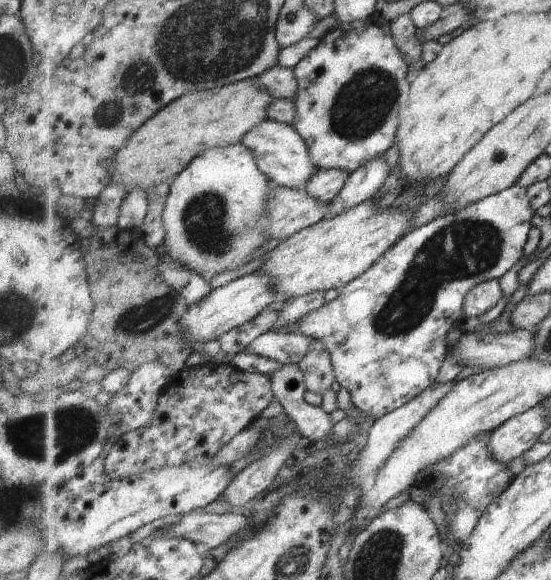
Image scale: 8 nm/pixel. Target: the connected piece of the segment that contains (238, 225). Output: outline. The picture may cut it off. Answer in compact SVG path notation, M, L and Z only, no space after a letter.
M243 143L206 150L202 155L196 156L170 184L170 193L163 211L166 228L163 248L168 255L207 278L225 270L235 270L249 258L257 259L255 252L268 240L264 237L261 220L266 215L268 192L275 185L275 181L261 172L254 152Z

